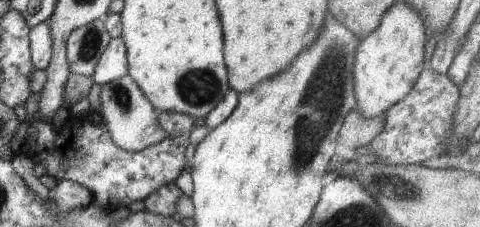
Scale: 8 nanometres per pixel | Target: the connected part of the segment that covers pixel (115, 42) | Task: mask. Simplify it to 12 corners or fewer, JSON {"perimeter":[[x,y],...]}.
{"perimeter":[[111,37],[97,60],[92,82],[106,84],[127,74],[122,37]]}

